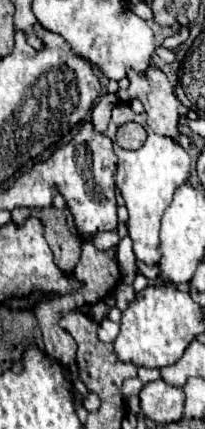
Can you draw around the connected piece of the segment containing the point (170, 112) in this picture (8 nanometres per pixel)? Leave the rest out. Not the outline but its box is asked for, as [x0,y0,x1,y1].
[127,66,189,148]

